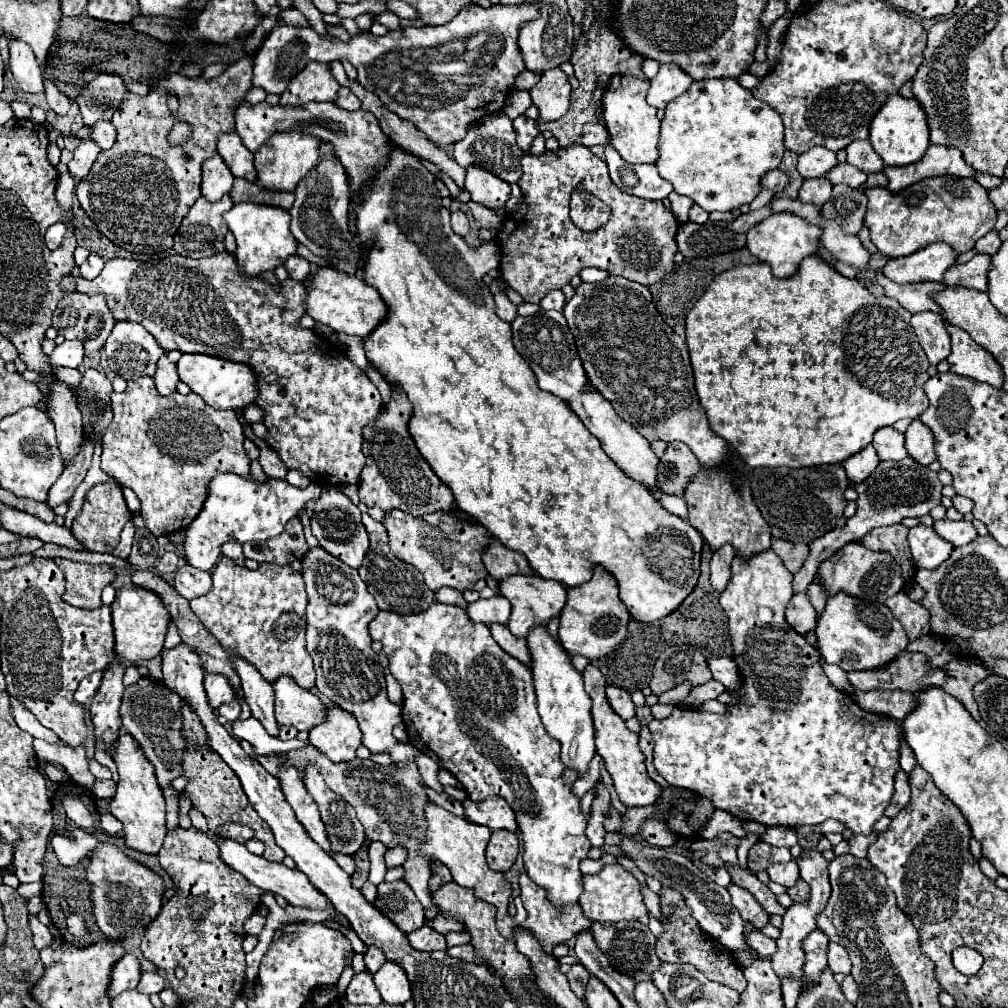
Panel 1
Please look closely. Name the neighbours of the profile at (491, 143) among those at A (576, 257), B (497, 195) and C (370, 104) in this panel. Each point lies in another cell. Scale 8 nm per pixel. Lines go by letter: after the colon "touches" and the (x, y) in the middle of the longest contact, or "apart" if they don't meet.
A: touches (520, 167)
B: touches (489, 172)
C: touches (457, 163)

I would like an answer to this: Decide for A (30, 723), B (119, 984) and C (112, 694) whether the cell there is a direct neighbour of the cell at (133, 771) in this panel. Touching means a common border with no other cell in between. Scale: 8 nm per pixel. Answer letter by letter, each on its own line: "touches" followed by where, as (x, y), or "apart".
A: apart
B: apart
C: touches (114, 743)

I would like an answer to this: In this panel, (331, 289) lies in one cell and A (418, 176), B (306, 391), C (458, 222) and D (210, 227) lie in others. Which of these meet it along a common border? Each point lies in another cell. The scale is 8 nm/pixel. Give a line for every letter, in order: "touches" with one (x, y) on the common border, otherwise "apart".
A: touches (380, 297)
B: touches (304, 299)
C: apart
D: apart

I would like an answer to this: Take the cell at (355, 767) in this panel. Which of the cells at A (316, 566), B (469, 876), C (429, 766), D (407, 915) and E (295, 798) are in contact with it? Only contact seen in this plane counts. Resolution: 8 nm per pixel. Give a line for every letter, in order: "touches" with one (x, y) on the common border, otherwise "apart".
A: touches (404, 762)
B: touches (425, 833)
C: touches (419, 773)
D: touches (414, 893)
E: touches (291, 766)

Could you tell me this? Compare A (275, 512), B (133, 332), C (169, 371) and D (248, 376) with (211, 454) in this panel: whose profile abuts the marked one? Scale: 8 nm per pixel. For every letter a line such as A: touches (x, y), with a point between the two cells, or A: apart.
A: touches (206, 491)
B: touches (140, 377)
C: touches (158, 390)
D: touches (211, 405)

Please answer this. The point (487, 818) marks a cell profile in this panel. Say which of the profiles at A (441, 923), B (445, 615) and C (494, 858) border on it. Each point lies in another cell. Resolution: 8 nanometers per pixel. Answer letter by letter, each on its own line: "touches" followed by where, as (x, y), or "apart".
A: apart
B: touches (504, 799)
C: touches (504, 829)

